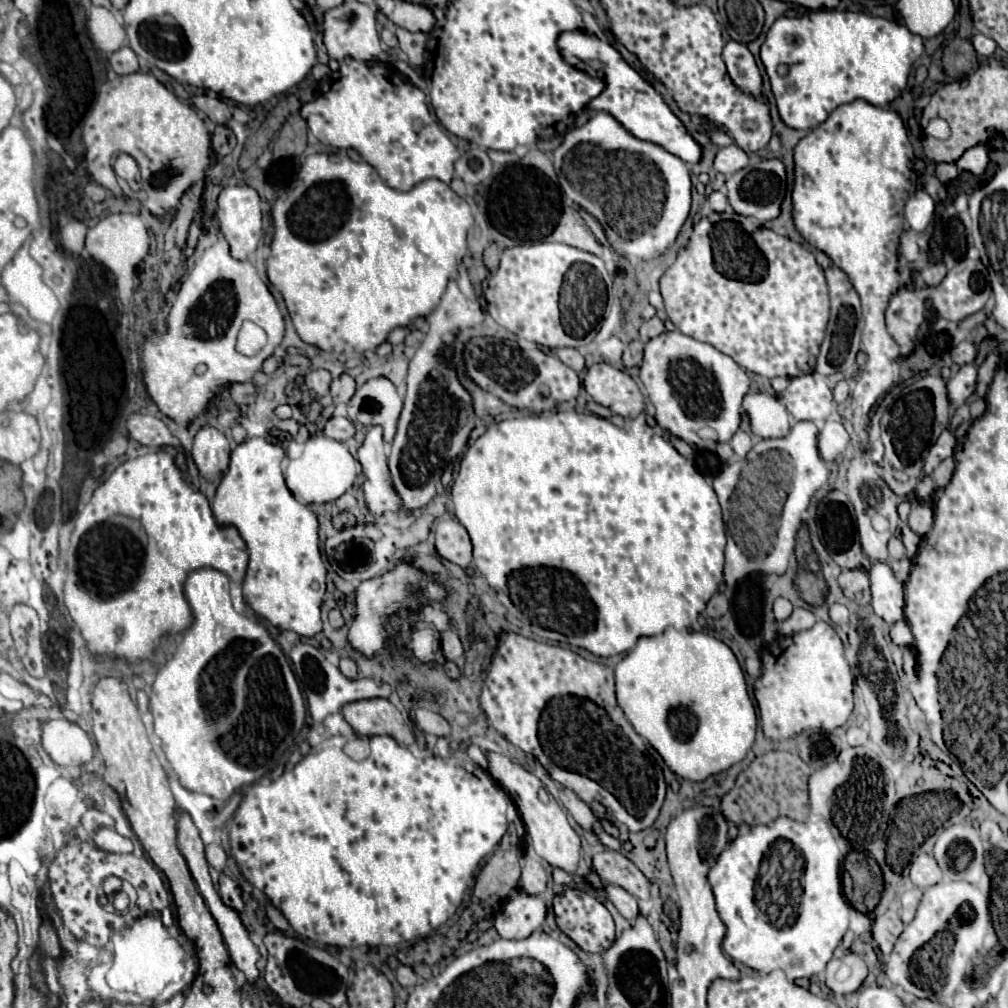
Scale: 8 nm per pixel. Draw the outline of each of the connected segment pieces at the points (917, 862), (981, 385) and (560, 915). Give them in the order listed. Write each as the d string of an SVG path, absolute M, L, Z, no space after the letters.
M924 853L918 855L910 867L910 879L918 887L930 887L936 885L942 879L942 869L938 867L934 855Z
M988 353L986 359L984 359L984 363L978 367L978 391L980 391L980 393L986 393L986 389L988 389L988 385L990 385L988 379L994 377L998 359L1000 359L1000 357L998 357L996 353Z
M564 889L554 897L556 923L562 933L566 933L582 951L586 953L604 953L614 941L614 919L608 909L592 895L582 889Z

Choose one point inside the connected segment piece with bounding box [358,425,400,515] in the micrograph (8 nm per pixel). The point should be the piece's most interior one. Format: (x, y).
(378, 491)

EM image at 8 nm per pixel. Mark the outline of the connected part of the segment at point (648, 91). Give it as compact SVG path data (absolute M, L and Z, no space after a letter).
M564 31L558 37L558 47L562 57L586 71L592 77L600 77L606 81L606 89L588 103L588 109L592 111L608 111L612 113L632 135L644 141L652 141L666 151L678 155L686 163L700 163L702 159L702 147L696 143L696 139L688 133L686 125L672 113L672 109L664 103L664 99L654 91L652 85L648 85L624 59L622 55L608 43L600 41L592 33L580 33L580 31Z

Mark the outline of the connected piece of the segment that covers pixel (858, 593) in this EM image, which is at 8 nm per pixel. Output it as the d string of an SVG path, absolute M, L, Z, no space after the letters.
M846 569L840 573L838 583L844 591L844 595L856 603L858 607L864 607L870 603L869 575L862 569Z

